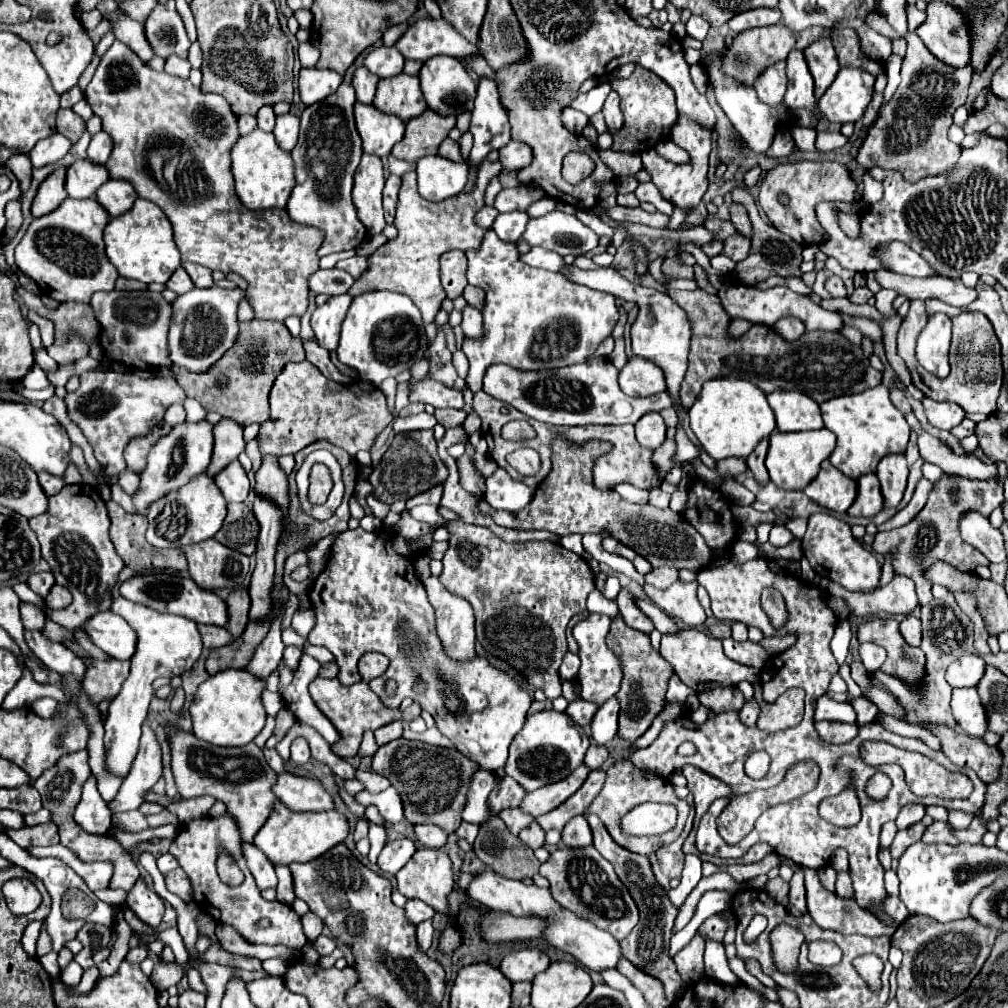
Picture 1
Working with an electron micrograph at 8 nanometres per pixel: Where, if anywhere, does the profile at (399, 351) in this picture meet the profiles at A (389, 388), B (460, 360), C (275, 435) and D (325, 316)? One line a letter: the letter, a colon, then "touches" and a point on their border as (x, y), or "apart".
A: touches (385, 379)
B: apart
C: touches (369, 382)
D: touches (342, 323)

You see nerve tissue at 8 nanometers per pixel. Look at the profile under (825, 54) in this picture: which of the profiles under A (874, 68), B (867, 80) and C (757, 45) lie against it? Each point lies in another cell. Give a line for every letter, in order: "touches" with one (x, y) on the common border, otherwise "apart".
A: touches (835, 51)
B: touches (830, 83)
C: touches (815, 40)

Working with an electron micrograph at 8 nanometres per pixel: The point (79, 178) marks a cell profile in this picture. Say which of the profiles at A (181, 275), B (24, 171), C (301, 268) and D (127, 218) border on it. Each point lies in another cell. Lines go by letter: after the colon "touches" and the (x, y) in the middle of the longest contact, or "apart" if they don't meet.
A: apart
B: apart
C: touches (107, 171)
D: apart

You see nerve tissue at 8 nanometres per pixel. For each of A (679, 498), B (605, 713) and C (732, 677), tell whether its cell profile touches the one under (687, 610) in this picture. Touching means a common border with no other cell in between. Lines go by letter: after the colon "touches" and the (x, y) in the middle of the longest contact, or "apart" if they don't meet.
A: apart
B: apart
C: touches (689, 627)

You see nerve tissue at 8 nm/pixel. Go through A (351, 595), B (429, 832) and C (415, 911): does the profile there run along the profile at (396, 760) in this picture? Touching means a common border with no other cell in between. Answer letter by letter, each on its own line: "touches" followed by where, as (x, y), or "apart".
A: touches (466, 757)
B: touches (433, 824)
C: apart

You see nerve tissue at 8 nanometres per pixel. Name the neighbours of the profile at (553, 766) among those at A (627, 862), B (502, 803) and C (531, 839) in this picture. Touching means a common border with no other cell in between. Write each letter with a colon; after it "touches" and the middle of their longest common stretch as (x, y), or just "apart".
A: apart
B: touches (516, 782)
C: apart

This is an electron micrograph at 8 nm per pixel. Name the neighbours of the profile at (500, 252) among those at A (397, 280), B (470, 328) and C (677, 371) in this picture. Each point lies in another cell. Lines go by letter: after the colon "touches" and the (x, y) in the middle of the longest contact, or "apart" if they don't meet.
A: touches (480, 228)
B: touches (482, 328)
C: touches (590, 287)

